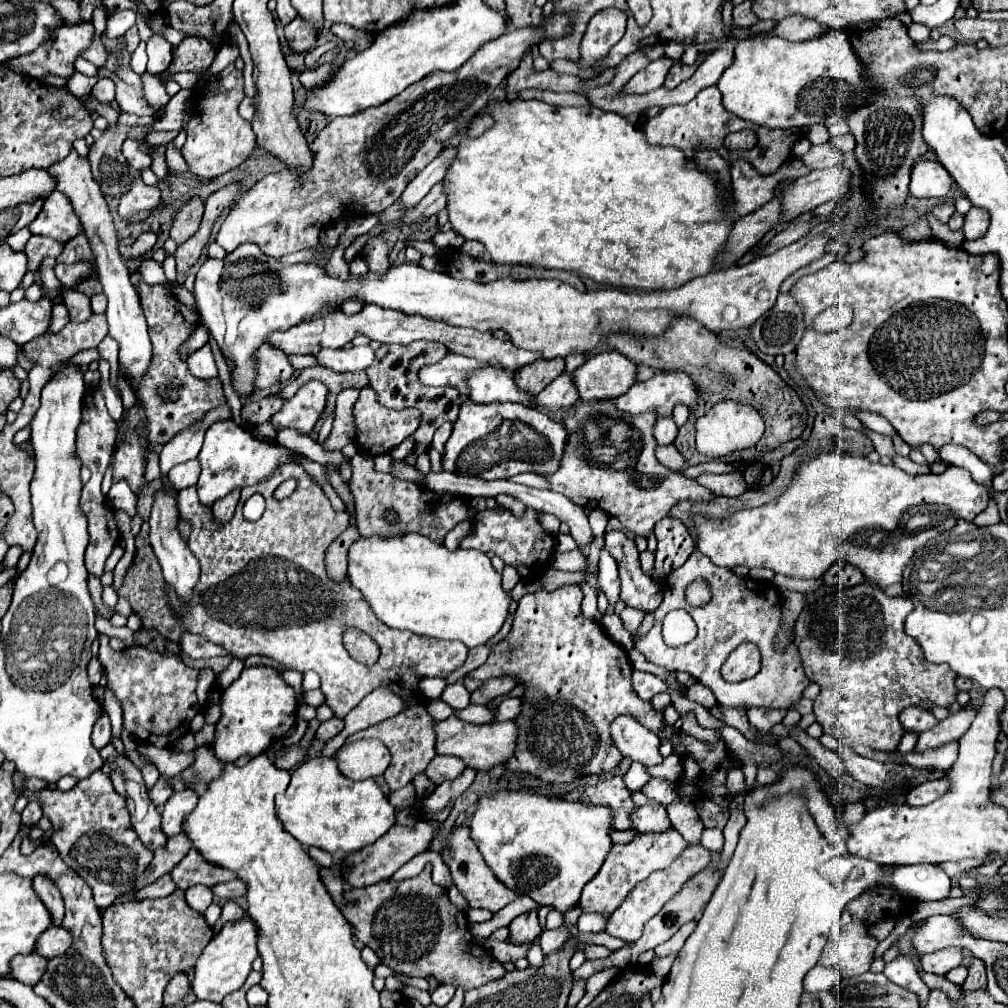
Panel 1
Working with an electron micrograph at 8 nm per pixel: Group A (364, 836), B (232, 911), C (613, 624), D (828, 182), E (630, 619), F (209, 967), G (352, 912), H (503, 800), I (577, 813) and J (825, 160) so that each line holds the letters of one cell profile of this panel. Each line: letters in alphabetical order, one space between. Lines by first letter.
A
B
C
D
E
F
G
H I
J

